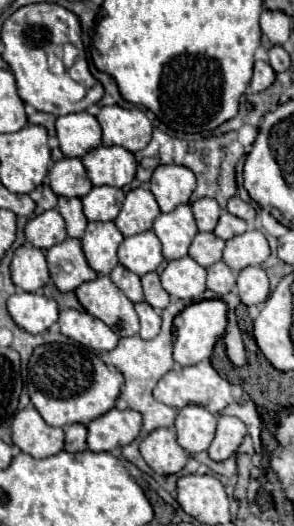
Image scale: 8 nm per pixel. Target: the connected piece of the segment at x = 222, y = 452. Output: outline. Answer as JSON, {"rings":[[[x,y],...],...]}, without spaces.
{"rings":[[[219,416],[215,438],[213,438],[213,442],[211,442],[209,450],[207,450],[209,458],[215,460],[215,462],[221,462],[221,460],[233,456],[245,434],[247,434],[245,424],[239,418]]]}

